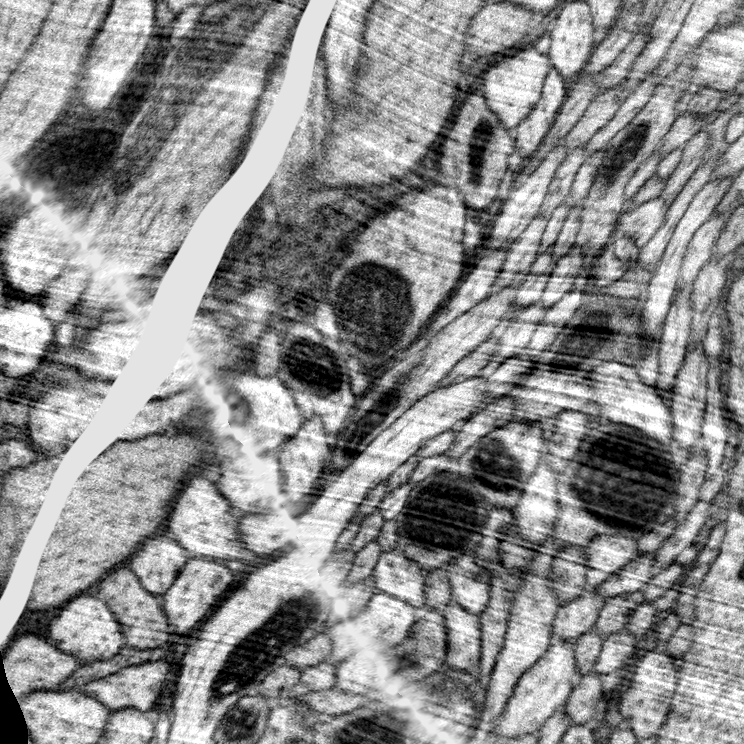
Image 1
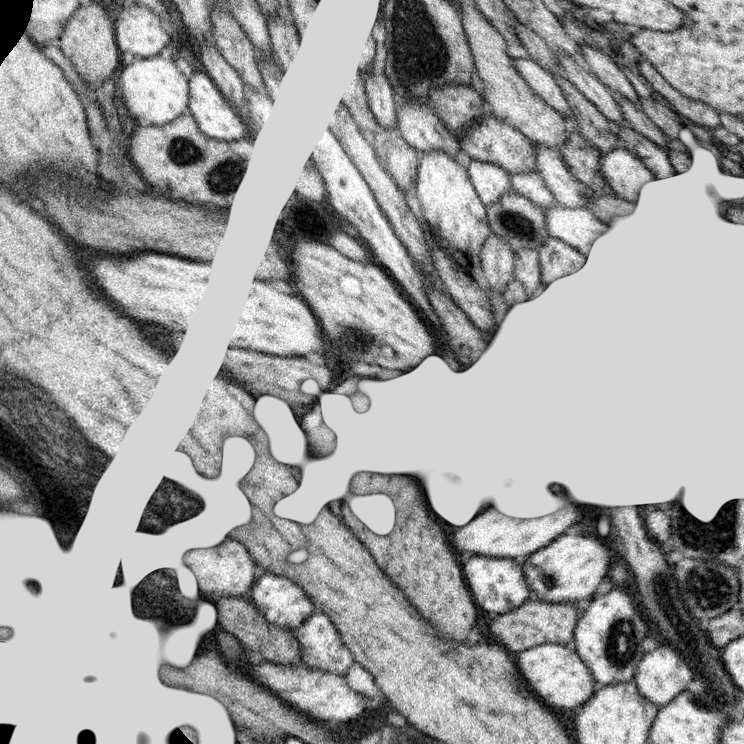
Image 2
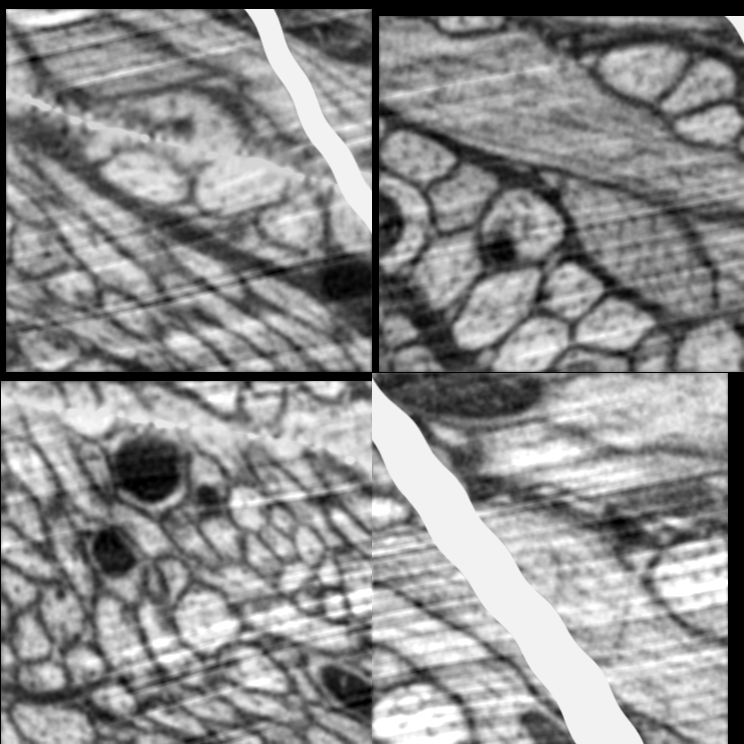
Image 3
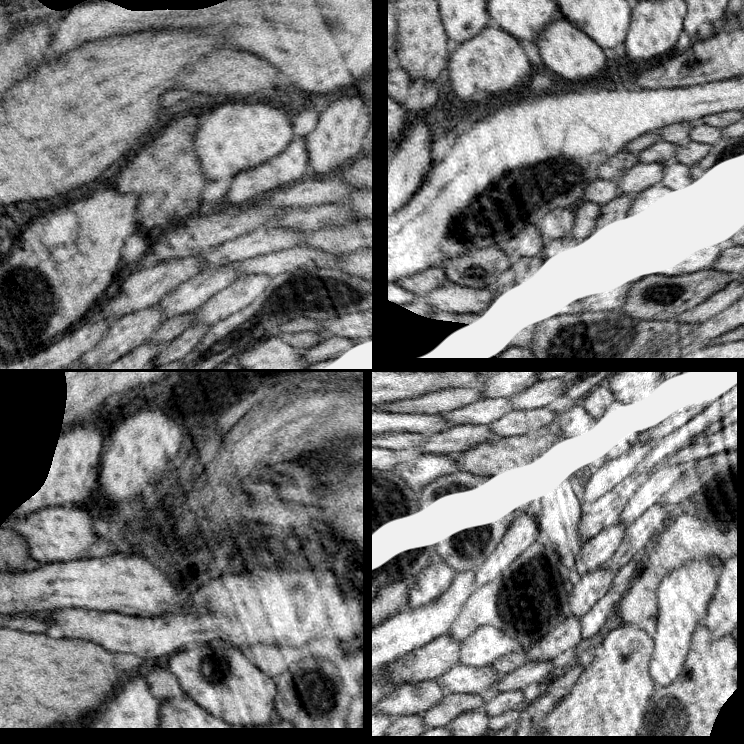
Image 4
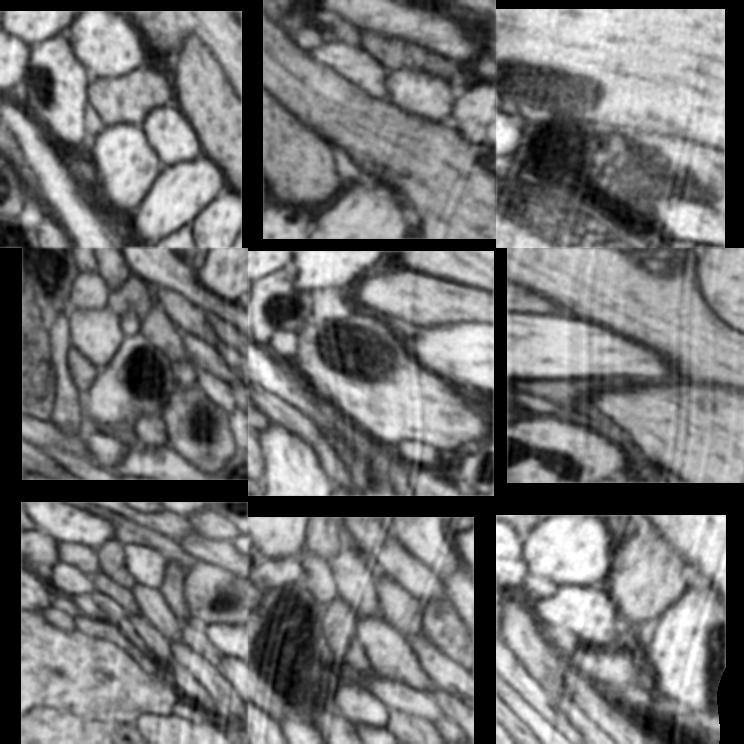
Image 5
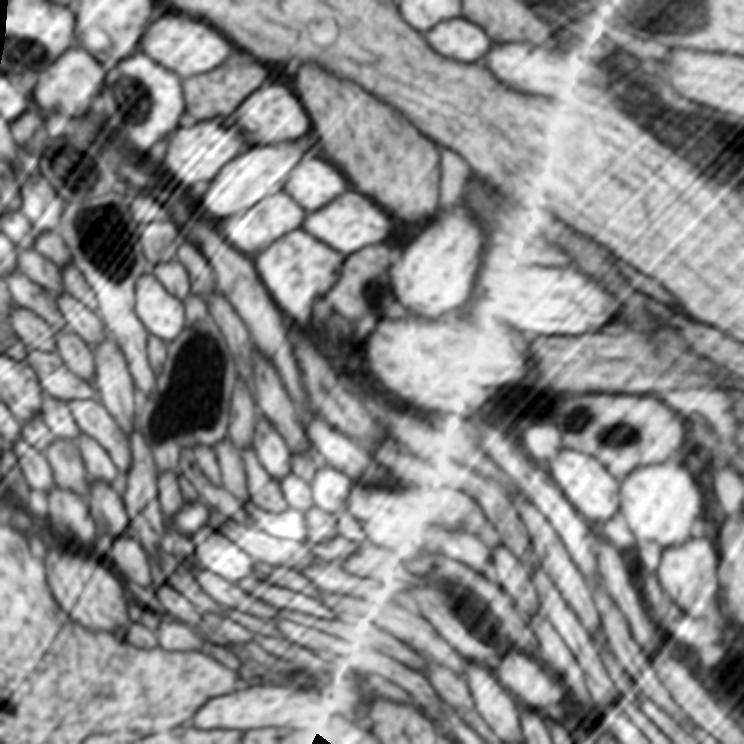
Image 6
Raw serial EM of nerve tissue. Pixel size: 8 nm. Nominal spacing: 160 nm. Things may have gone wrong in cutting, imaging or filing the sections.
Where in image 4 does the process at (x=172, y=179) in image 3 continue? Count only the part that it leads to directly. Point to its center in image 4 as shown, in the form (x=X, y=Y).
(x=249, y=184)

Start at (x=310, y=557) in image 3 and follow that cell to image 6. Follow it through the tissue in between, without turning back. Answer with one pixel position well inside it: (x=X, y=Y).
(x=332, y=488)

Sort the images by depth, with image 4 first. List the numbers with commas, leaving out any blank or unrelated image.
4, 1, 5, 2, 6, 3

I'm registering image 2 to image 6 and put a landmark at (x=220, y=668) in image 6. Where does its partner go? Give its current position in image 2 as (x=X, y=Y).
(x=665, y=62)

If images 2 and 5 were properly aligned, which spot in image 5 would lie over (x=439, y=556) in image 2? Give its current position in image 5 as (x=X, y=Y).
(x=217, y=163)

